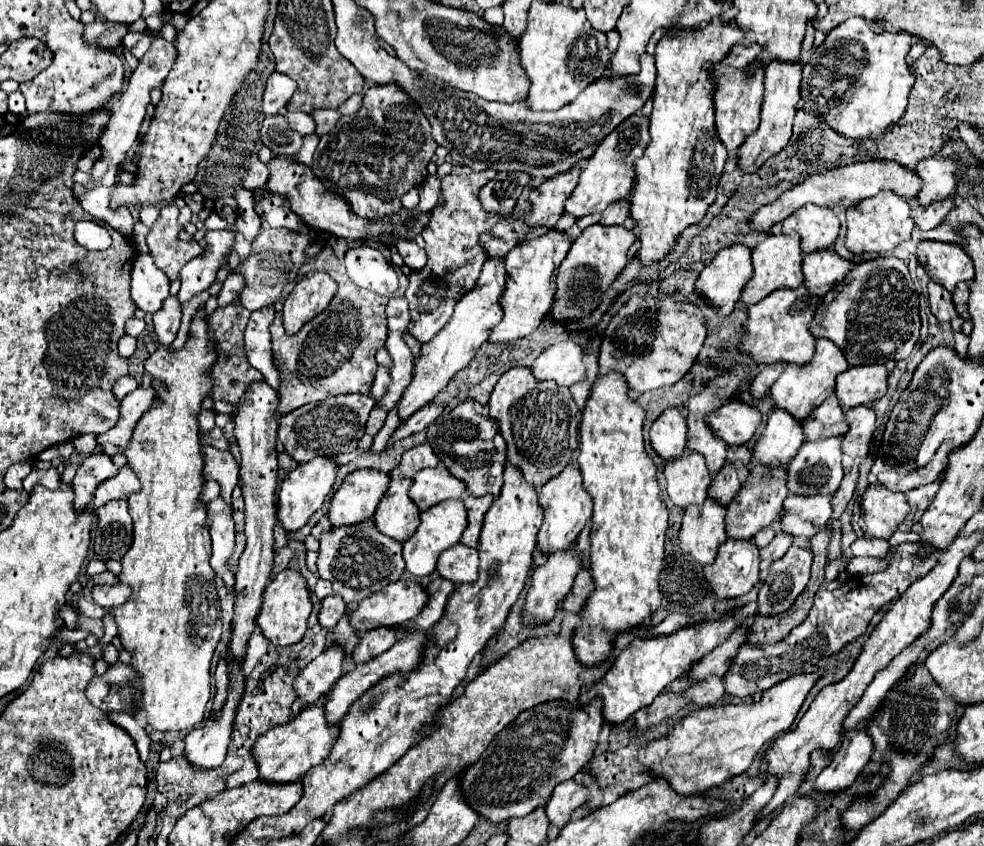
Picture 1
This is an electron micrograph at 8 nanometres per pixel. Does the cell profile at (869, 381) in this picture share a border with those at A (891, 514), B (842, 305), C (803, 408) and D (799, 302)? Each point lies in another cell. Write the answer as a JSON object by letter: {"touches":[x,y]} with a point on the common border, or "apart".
{"A":"apart","B":{"touches":[869,364]},"C":{"touches":[837,377]},"D":"apart"}

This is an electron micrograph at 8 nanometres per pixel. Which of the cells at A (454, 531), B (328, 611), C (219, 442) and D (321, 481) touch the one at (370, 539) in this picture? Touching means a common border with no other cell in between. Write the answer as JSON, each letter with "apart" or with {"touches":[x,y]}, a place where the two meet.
{"A":{"touches":[403,559]},"B":{"touches":[341,598]},"C":"apart","D":"apart"}

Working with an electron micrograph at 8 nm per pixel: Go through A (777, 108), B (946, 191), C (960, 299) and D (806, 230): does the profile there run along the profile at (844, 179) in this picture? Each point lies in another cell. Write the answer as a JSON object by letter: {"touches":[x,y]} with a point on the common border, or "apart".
{"A":"apart","B":{"touches":[923,182]},"C":"apart","D":{"touches":[803,206]}}

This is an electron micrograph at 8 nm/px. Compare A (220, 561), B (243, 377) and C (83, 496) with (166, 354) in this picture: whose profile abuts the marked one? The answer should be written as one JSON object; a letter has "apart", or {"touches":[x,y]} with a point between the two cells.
{"A":{"touches":[210,539]},"B":{"touches":[218,354]},"C":{"touches":[105,452]}}

